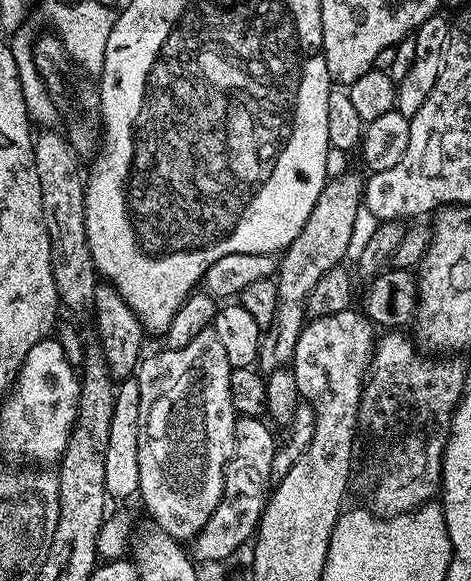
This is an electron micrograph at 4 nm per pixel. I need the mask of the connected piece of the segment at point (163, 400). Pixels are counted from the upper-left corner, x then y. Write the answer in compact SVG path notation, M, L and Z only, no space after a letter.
M213 326L204 328L184 349L161 349L155 355L147 354L139 363L138 399L140 409L140 441L138 442L138 464L140 481L138 495L154 518L153 526L179 541L193 540L204 529L208 517L220 505L224 493L226 466L234 452L234 421L236 412L230 396L230 372L228 356L216 337Z

